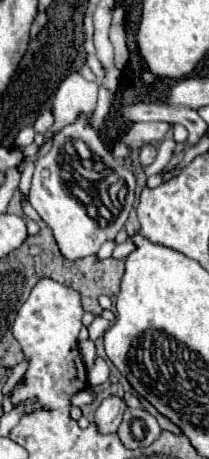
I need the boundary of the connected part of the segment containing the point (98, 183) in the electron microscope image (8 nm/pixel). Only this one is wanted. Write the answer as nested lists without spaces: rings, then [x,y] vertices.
[[[85,118],[77,120],[71,126],[65,126],[55,138],[53,146],[47,154],[39,156],[35,160],[35,172],[33,182],[29,190],[29,202],[37,210],[37,214],[47,222],[47,226],[53,230],[53,236],[59,244],[59,250],[65,258],[77,260],[91,254],[97,254],[101,244],[105,240],[113,240],[117,232],[123,228],[133,202],[135,202],[135,174],[125,170],[121,162],[117,162],[107,146],[101,142],[97,132],[87,124]]]

